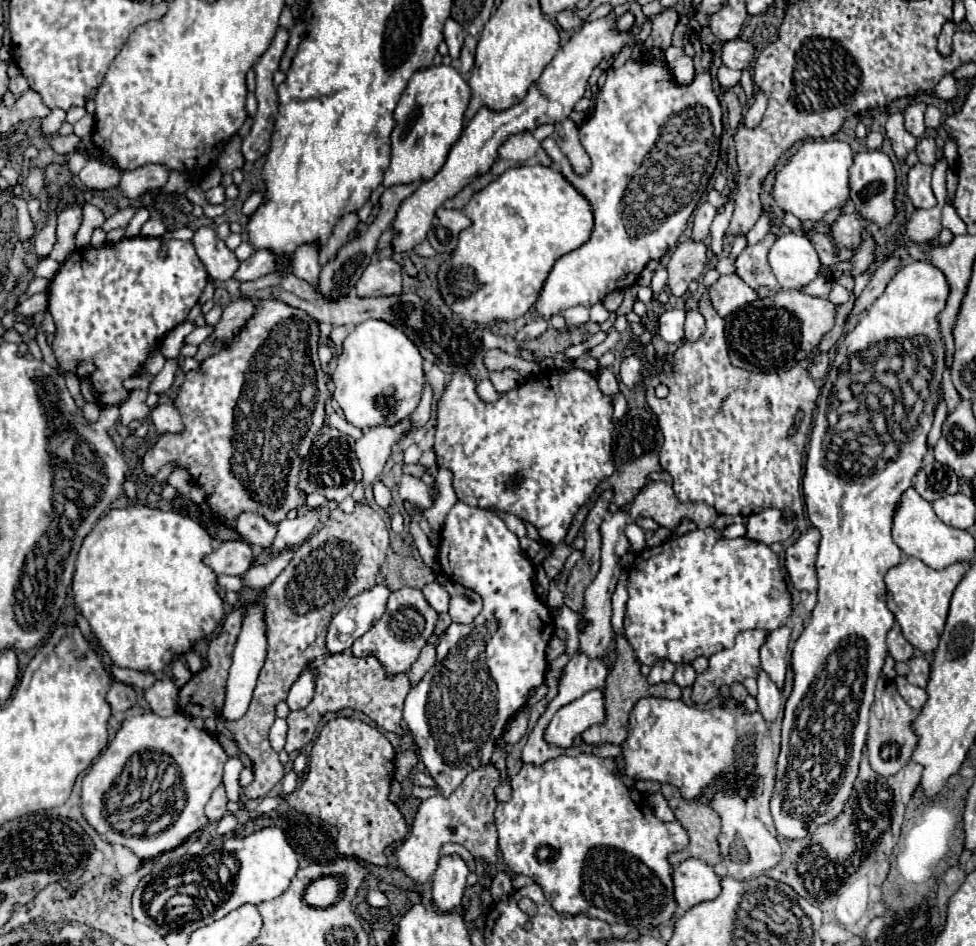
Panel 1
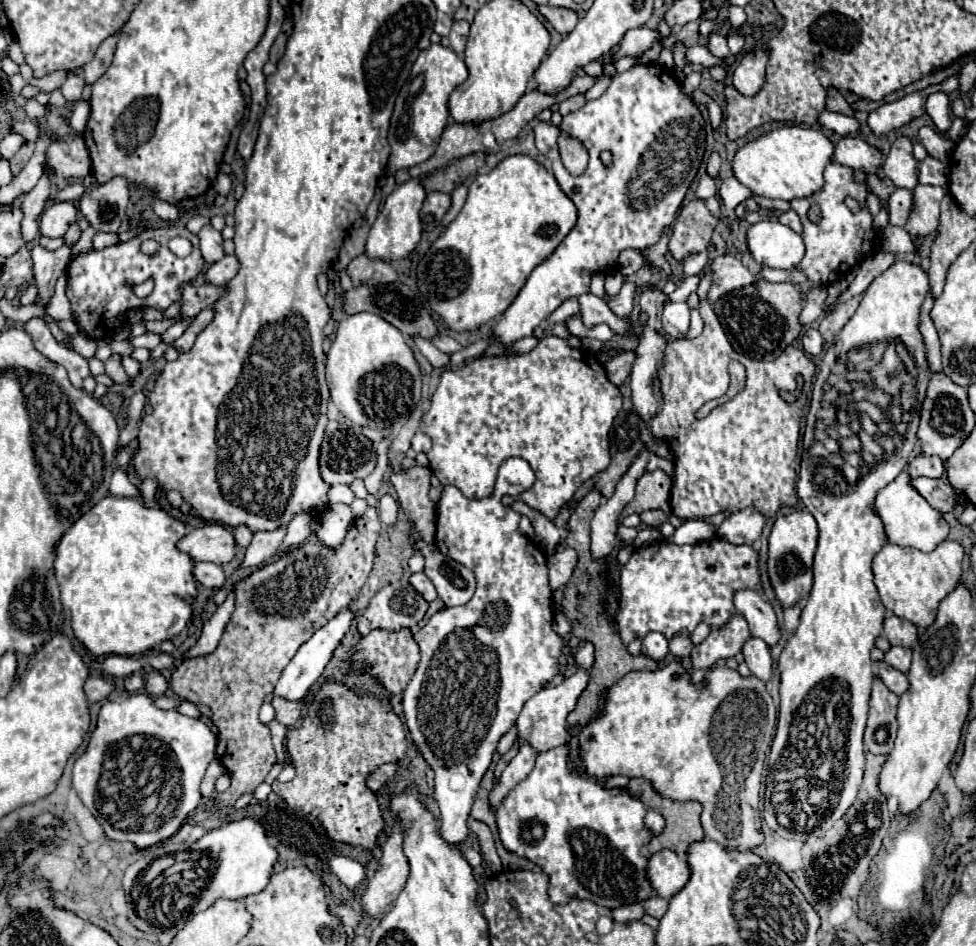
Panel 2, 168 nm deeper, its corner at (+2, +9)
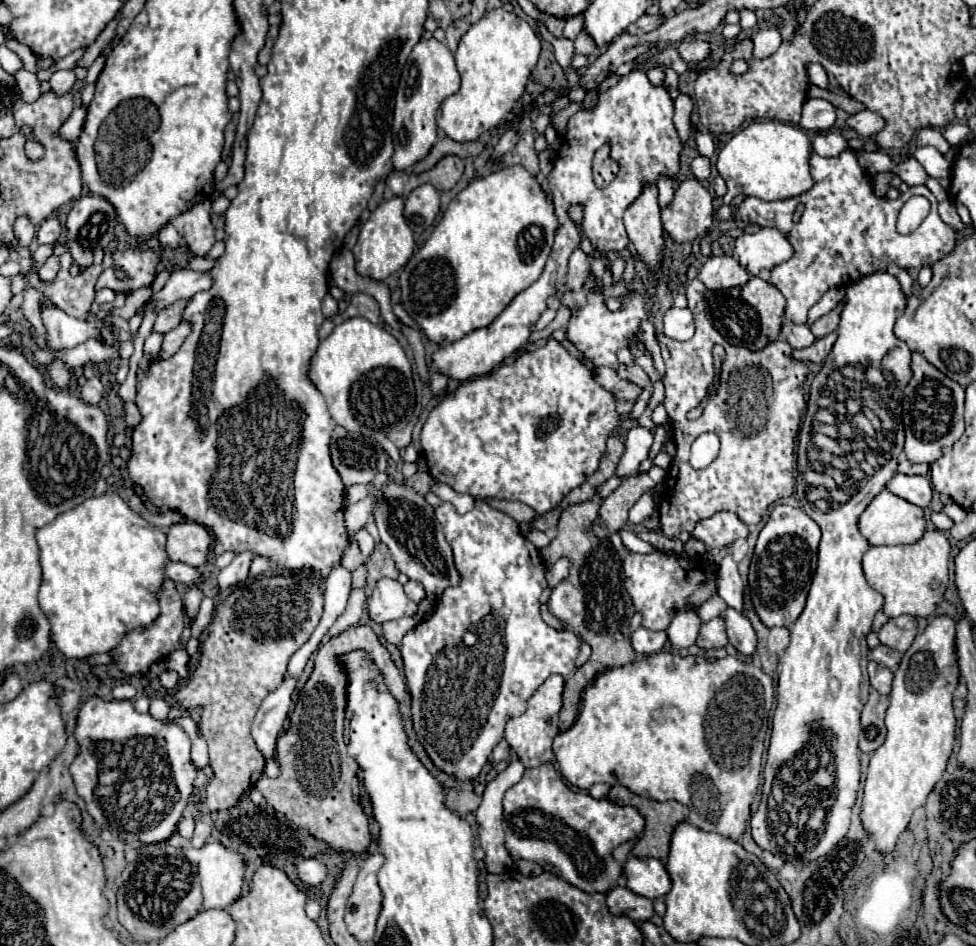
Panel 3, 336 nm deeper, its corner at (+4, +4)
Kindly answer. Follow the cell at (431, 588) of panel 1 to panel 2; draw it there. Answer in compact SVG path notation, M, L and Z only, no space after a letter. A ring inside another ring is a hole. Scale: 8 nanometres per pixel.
M414 573L414 575L410 577L410 583L412 583L412 587L414 587L428 603L438 597L438 595L436 595L436 587L432 587L432 581L430 581L424 573Z

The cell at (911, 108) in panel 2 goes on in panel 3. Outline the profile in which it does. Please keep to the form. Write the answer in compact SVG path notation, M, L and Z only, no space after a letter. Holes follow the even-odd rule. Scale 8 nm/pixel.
M860 110L856 114L850 114L846 118L846 124L850 128L854 128L862 138L870 138L870 136L874 136L876 132L880 132L884 128L884 118L870 112L870 110Z

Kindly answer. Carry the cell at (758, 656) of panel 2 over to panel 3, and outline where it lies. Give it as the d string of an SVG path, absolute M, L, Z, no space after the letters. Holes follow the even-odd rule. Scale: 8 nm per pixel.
M730 606L724 610L722 618L726 622L726 632L728 632L730 644L744 656L754 654L756 652L756 632L754 632L752 624L748 622L748 618Z

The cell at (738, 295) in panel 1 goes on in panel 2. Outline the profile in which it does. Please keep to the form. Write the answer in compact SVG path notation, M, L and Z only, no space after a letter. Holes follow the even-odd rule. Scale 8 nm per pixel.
M720 255L712 259L710 263L714 277L712 277L712 289L708 293L710 303L716 303L722 295L752 285L756 281L756 275L748 271L748 267L736 257L736 255Z

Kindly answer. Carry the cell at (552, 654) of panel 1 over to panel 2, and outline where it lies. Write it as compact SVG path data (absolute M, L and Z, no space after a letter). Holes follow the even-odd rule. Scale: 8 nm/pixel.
M592 489L578 503L576 511L572 513L572 517L568 521L570 535L568 535L566 543L578 551L578 563L574 567L574 573L572 573L570 581L562 587L562 613L572 623L570 633L574 637L578 637L578 639L592 641L594 649L596 649L596 663L594 663L594 667L590 671L590 683L588 683L586 691L582 693L582 697L578 701L578 707L568 715L568 729L572 733L578 733L590 721L594 721L594 717L598 717L602 713L602 699L624 675L628 675L628 671L658 671L656 661L652 661L650 657L644 657L644 655L632 657L626 651L626 647L620 643L620 635L618 635L618 627L616 627L616 615L614 615L614 611L618 611L618 595L620 595L618 585L614 583L614 585L610 585L614 589L606 589L608 587L606 583L596 583L600 563L596 563L590 557L590 521L592 521L594 511L600 505L600 499L602 499L600 491Z

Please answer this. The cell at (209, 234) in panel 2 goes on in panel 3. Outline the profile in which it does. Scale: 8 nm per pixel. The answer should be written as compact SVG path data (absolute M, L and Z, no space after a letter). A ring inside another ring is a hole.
M204 200L170 222L184 238L188 248L198 256L204 256L216 242L214 226L210 222L210 208L212 208L210 200Z

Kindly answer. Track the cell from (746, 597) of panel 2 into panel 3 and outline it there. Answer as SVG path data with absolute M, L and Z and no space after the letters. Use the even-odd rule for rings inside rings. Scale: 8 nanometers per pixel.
M726 556L718 566L718 596L732 608L742 612L742 580L738 574L738 564L732 556Z

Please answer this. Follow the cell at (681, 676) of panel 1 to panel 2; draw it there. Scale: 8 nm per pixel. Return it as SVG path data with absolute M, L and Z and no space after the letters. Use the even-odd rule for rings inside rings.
M676 635L676 637L670 641L670 653L672 653L672 657L676 657L676 659L690 657L692 647L694 647L694 645L692 645L690 637L686 637L686 635Z

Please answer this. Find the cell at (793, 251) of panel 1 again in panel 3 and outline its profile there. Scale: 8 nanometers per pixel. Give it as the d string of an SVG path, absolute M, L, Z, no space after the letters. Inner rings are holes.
M760 228L754 234L742 234L734 240L734 256L750 274L760 274L792 256L792 246L776 228Z

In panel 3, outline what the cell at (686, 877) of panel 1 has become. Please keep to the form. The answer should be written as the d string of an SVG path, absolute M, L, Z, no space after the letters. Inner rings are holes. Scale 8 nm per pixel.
M628 858L622 864L626 888L646 898L660 898L670 892L670 876L658 858Z

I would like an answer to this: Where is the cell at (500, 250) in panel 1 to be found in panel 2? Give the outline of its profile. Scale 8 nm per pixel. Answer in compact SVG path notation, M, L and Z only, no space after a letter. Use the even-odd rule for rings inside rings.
M528 155L506 157L490 173L476 175L470 181L462 211L418 263L418 287L428 299L430 309L436 311L452 331L478 329L500 317L514 303L532 269L562 243L574 225L576 205L560 191L556 177Z

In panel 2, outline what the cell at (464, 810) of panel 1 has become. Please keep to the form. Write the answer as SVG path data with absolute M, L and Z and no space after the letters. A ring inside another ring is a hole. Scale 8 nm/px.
M394 827L388 841L382 845L382 859L378 871L364 883L362 905L368 917L386 913L404 883L408 881L408 859L404 855L404 827Z

